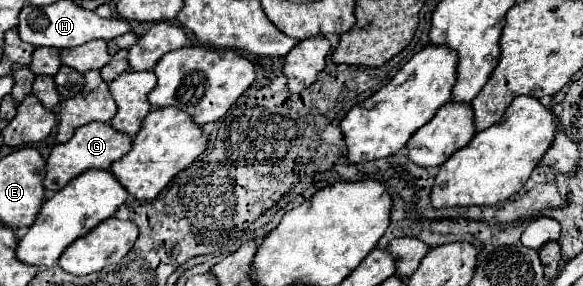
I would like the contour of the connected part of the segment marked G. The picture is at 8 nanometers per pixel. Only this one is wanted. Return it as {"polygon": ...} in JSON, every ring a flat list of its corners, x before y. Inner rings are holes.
{"polygon":[[90,122,90,124,82,126,82,128,78,128,70,142,56,144,52,148,52,152,48,156,48,164,46,164,44,186,48,190,52,190,52,192,58,192,72,178,76,178,78,174,82,174,86,170,94,170,94,168,108,170,112,166,112,162,122,158,130,148,132,148,132,136,114,130,108,122]]}

